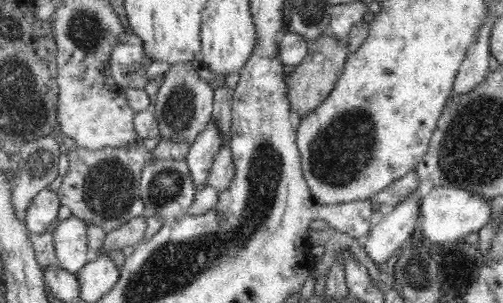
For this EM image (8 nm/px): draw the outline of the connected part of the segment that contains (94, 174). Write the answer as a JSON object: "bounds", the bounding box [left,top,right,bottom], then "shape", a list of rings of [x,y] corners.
{"bounds":[57,143,151,233],"shape":[[[133,143],[97,150],[77,146],[73,151],[65,152],[70,165],[57,194],[61,204],[71,210],[72,217],[77,217],[87,225],[97,225],[107,233],[145,215],[146,208],[139,190],[143,168],[151,160],[151,152],[145,146]]]}

